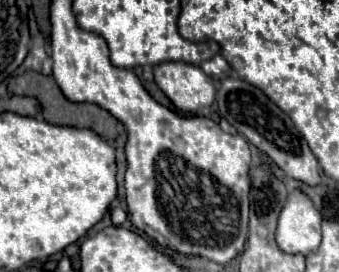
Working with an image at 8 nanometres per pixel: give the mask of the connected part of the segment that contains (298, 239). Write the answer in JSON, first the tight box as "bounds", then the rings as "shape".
{"bounds":[275,190,321,254],"shape":[[[293,190],[289,194],[275,236],[281,250],[289,254],[309,254],[317,250],[321,242],[321,212],[305,192]]]}

